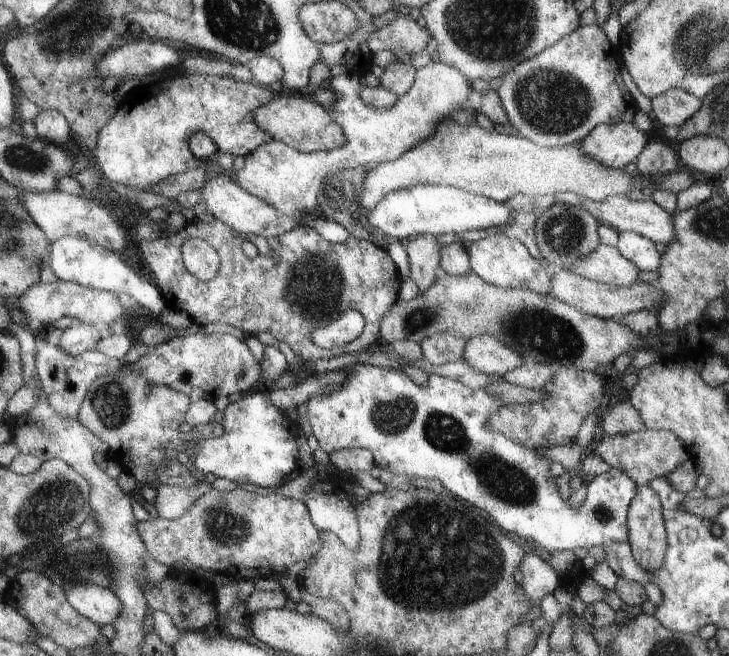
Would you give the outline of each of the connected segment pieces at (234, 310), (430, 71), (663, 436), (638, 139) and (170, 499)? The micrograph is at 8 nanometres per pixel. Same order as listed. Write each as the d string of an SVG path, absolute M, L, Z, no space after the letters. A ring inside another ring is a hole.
M195 220L187 224L185 230L169 238L141 240L139 250L153 276L155 288L163 294L167 308L185 310L191 316L191 322L199 326L211 322L231 324L247 336L269 332L279 342L285 342L295 352L299 362L365 352L367 346L379 338L379 322L399 300L399 288L403 284L385 250L353 236L339 244L331 244L321 238L315 228L305 224L275 238L253 238L247 234L235 234L233 228L219 220L213 220L213 224ZM189 238L203 240L219 256L219 270L209 282L197 280L183 266L181 246ZM245 240L257 248L257 254L251 260L241 252L241 244ZM273 256L277 256L277 260L273 260ZM347 310L357 310L365 318L363 332L347 346L335 346L329 350L317 348L311 342L311 332L329 326Z
M429 62L427 66L419 68L415 72L411 88L403 96L399 96L397 104L393 104L389 110L377 110L361 102L357 94L359 76L359 72L347 70L341 76L329 80L331 90L337 96L337 102L331 106L329 116L345 132L347 142L343 148L301 154L283 142L271 140L269 144L253 150L253 154L245 156L245 166L237 174L231 174L233 180L251 196L271 204L277 214L295 216L307 210L317 210L317 192L323 178L327 180L339 170L393 162L413 146L429 140L437 132L439 120L449 116L471 118L469 114L475 110L473 102L477 96L471 90L471 82L461 72L455 72L451 66L445 66L441 62Z
M641 430L629 434L601 436L601 442L595 446L593 456L599 456L611 468L617 468L627 474L637 486L649 484L653 478L665 478L669 472L677 470L677 466L691 460L685 444L669 430Z
M629 120L599 124L579 142L579 150L587 158L615 170L623 170L633 164L645 146L645 134L639 132Z
M197 482L197 486L193 486L189 490L183 490L177 486L159 486L153 504L157 508L159 518L173 520L173 518L181 516L199 496L203 496L209 490L211 490L211 484L207 484L207 482Z

